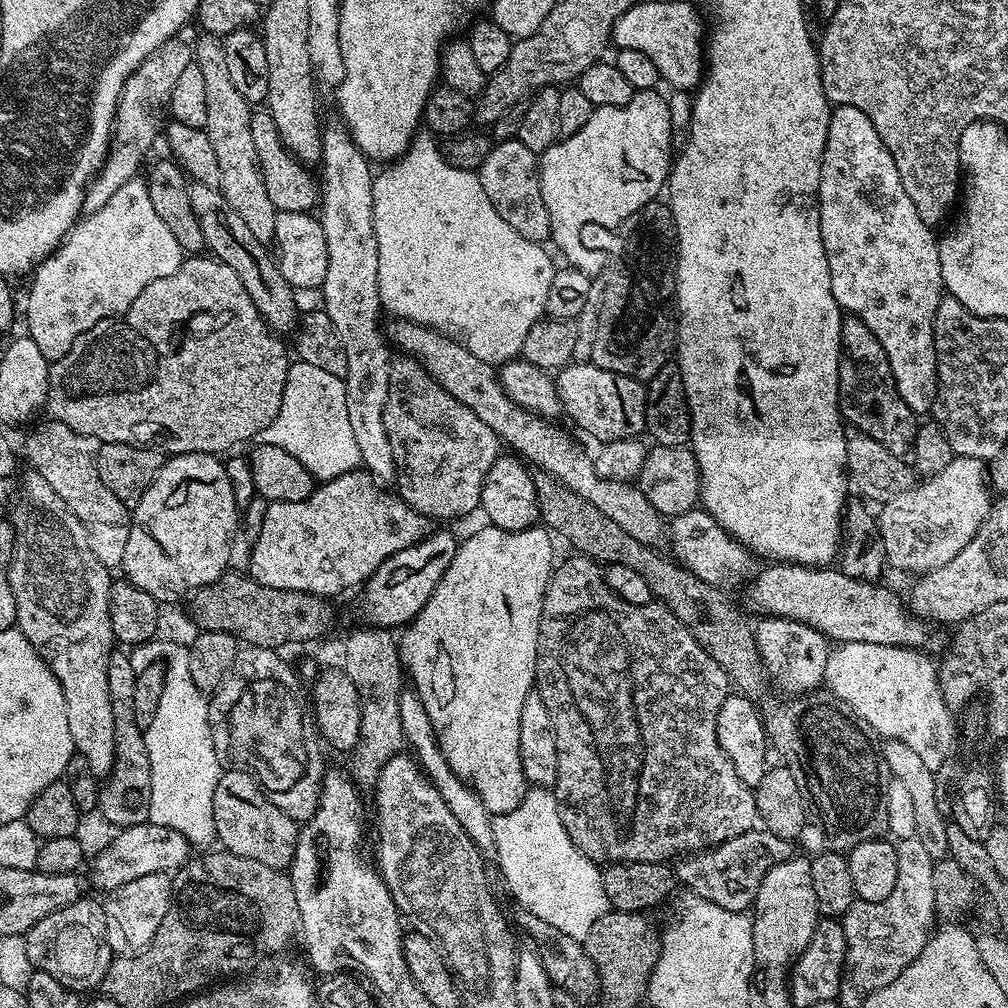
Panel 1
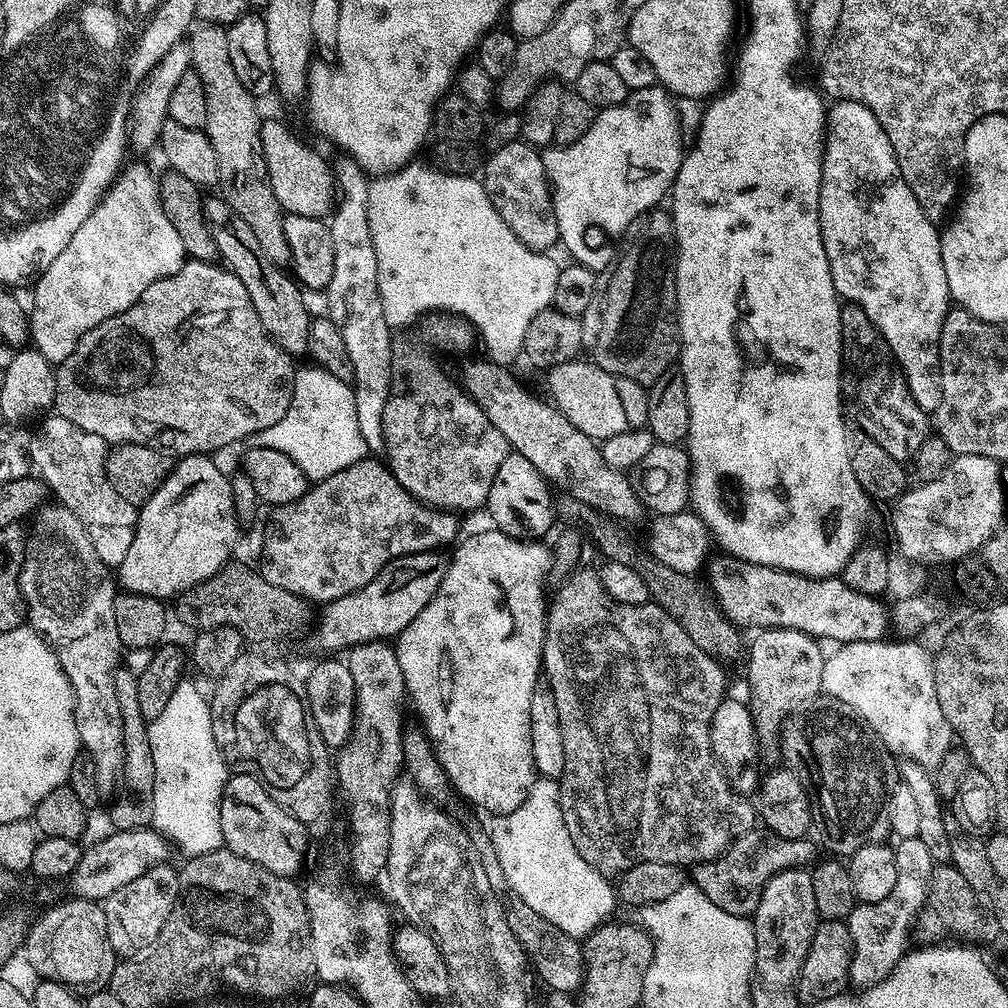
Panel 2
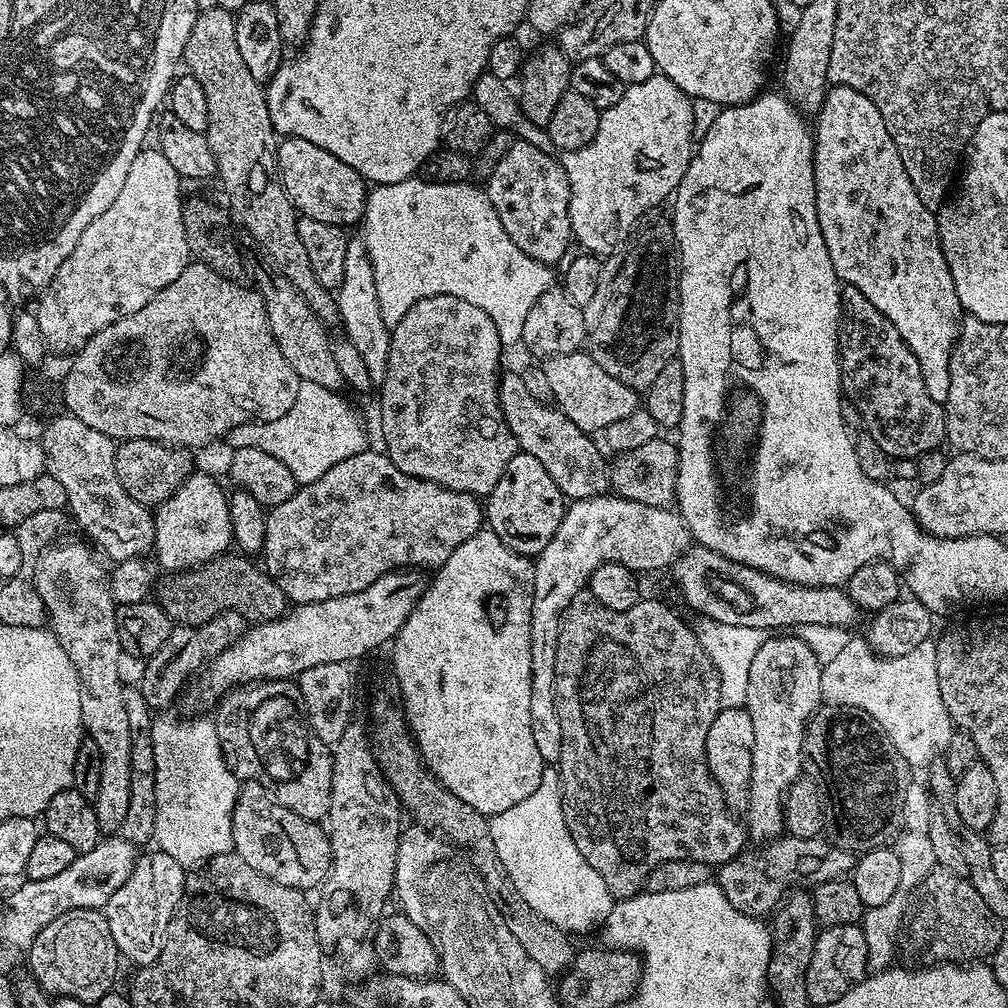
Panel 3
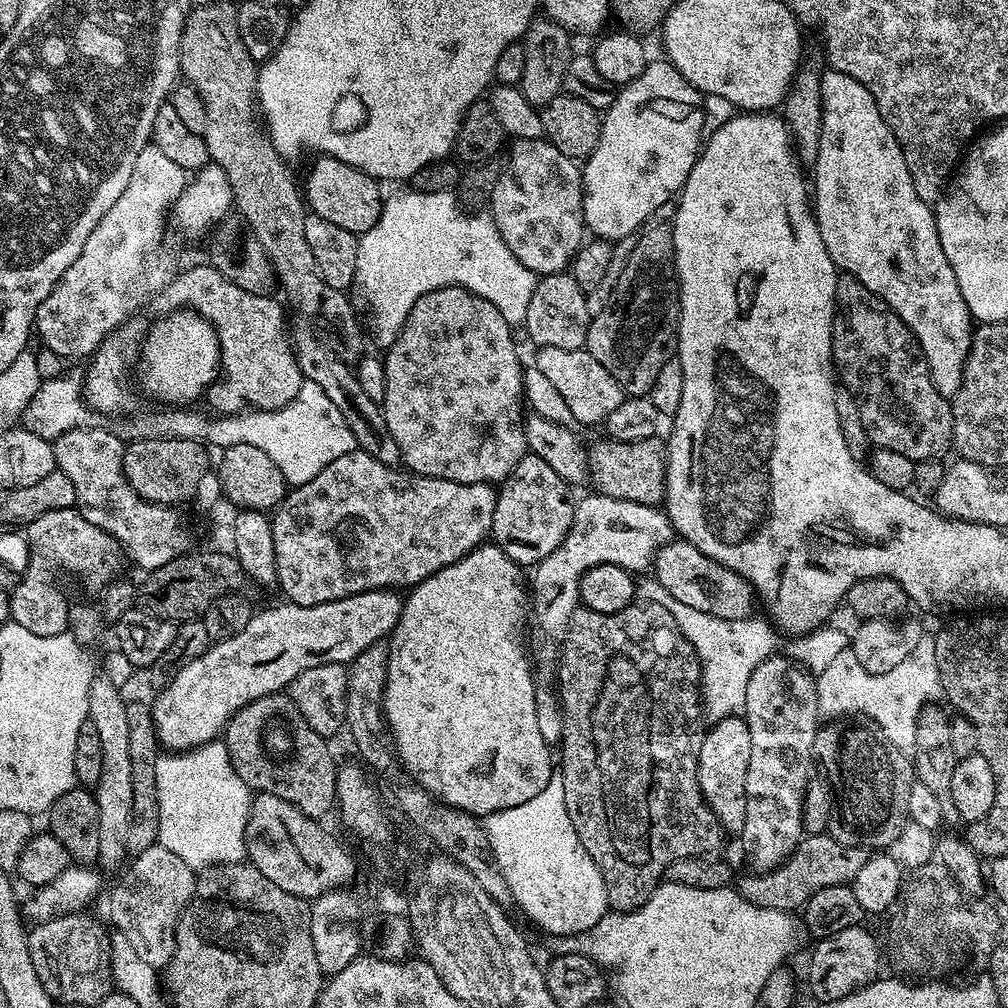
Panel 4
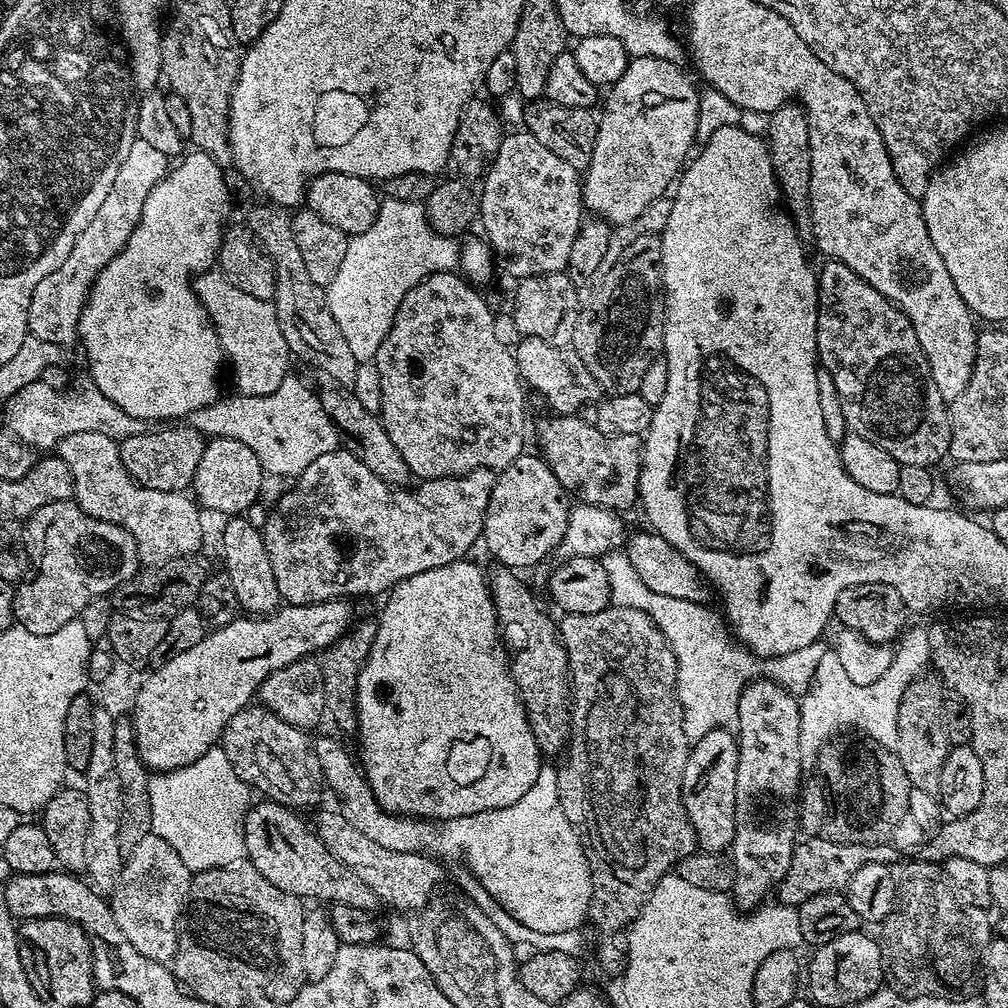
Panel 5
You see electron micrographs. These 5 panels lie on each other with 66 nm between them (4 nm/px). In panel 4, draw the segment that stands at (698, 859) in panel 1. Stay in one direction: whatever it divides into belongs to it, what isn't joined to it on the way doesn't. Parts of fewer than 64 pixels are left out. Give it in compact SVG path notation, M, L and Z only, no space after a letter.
M827 834L805 835L800 845L777 868L752 874L756 876L744 876L740 884L738 880L738 891L742 899L754 906L766 906L770 910L795 913L803 909L810 897L824 887L851 885L858 870L866 866L869 855L869 849L846 846Z

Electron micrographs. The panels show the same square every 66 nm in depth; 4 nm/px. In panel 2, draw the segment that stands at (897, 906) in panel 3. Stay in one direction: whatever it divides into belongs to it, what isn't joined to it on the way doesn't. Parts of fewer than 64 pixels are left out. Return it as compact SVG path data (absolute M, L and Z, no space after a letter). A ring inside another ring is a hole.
M905 836L895 845L895 850L898 882L894 882L894 890L890 890L882 902L857 903L846 919L852 939L852 966L848 978L860 990L882 983L909 951L909 925L920 915L920 907L924 904L930 886L934 861L925 843L918 836ZM904 924L908 924L908 928Z

